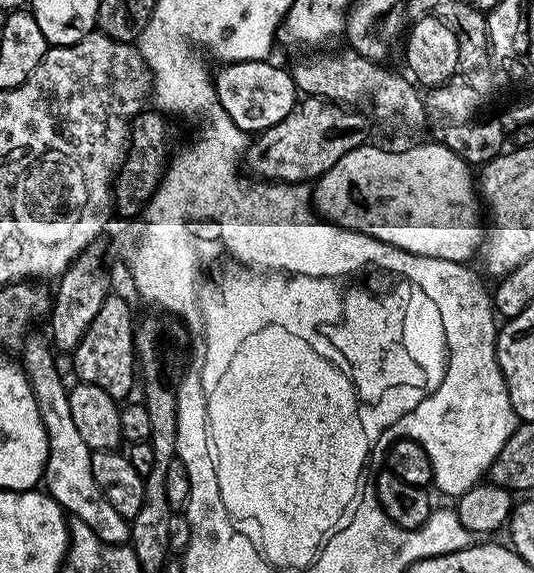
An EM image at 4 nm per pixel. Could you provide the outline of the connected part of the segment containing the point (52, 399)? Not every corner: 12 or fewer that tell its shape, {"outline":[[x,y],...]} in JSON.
{"outline":[[49,341],[22,345],[48,439],[43,487],[102,542],[128,544],[94,482]]}

